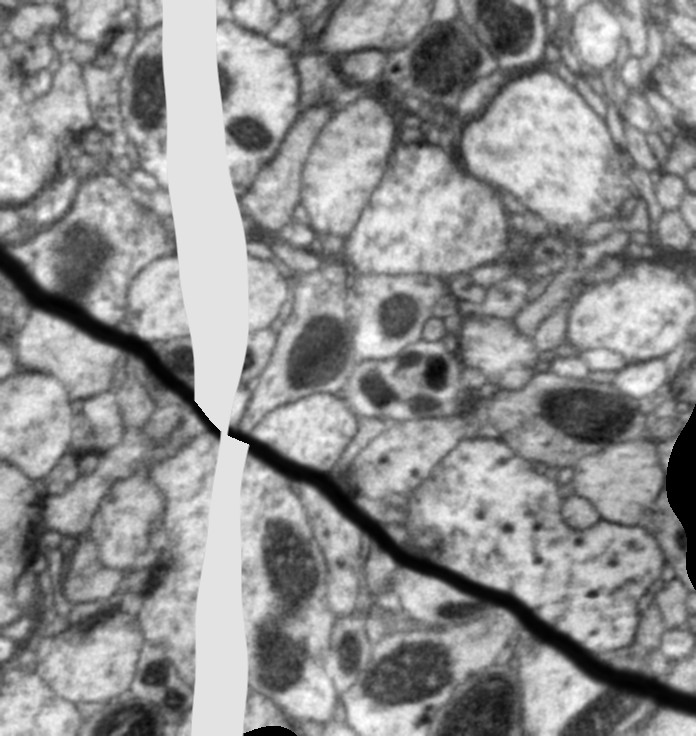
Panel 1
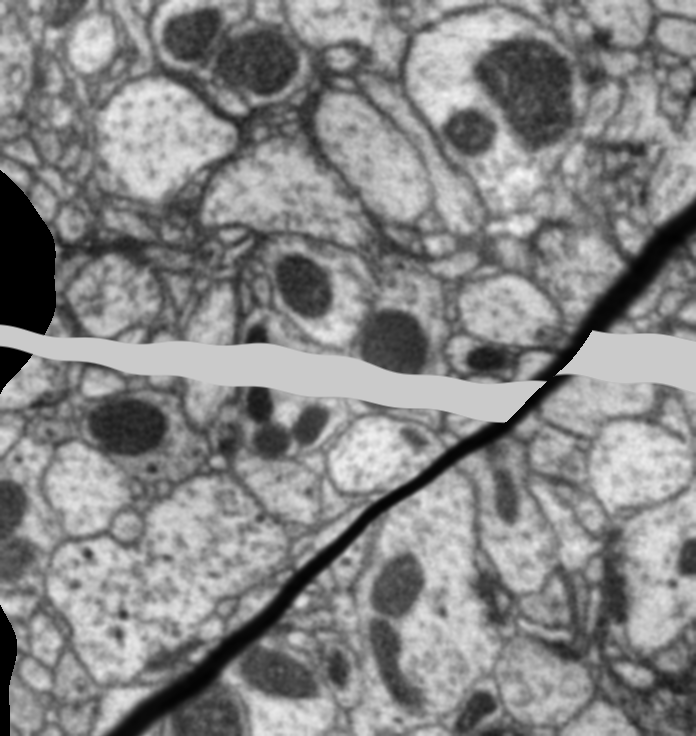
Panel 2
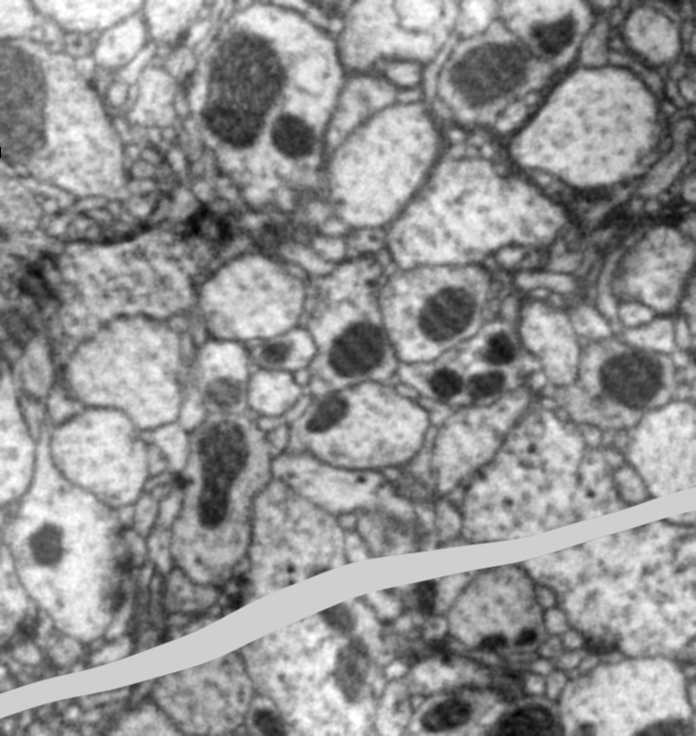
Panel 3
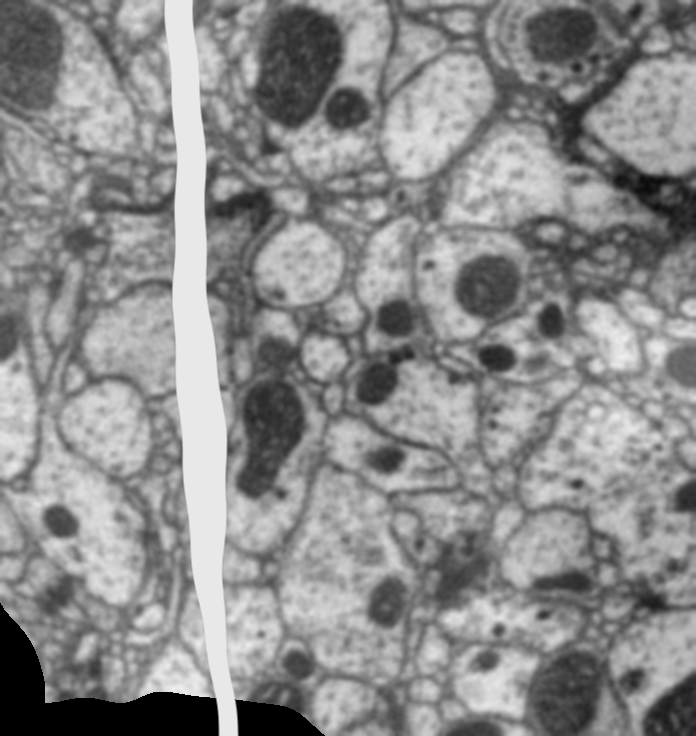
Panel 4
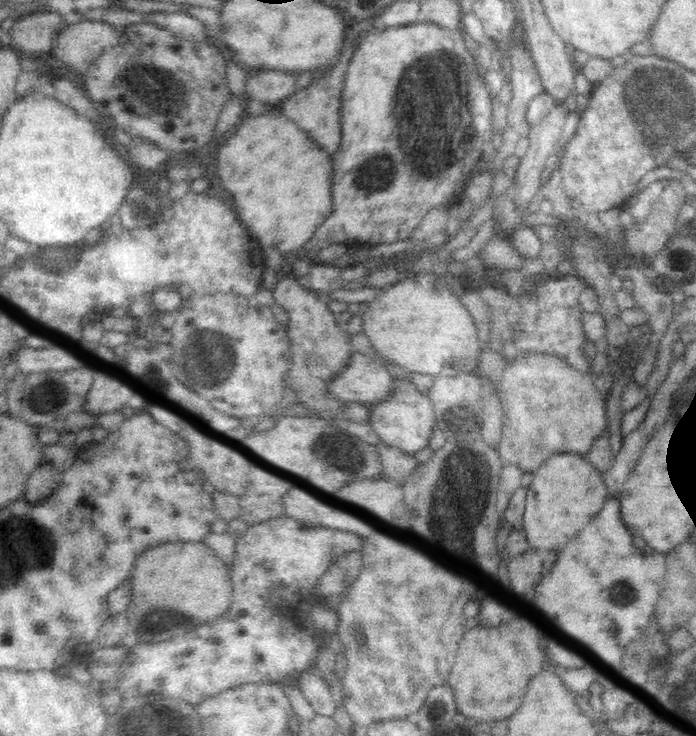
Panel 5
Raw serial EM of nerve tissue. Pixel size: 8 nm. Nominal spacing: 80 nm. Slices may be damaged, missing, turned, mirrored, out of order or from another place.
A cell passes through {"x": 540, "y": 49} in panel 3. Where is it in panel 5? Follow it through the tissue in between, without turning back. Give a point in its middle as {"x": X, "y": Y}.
{"x": 77, "y": 45}

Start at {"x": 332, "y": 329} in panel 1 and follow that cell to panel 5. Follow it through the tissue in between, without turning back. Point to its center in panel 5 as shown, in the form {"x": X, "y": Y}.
{"x": 318, "y": 346}

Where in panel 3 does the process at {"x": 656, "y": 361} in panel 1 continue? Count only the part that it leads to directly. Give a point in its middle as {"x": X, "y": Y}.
{"x": 658, "y": 336}

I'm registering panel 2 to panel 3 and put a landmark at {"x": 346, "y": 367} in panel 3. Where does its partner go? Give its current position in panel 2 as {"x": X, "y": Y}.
{"x": 405, "y": 363}

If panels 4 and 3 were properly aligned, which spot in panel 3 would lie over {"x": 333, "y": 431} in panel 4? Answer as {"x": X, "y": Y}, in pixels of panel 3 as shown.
{"x": 284, "y": 458}

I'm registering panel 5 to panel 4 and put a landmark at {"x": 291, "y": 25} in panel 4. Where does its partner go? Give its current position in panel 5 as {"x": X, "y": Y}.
{"x": 447, "y": 70}

